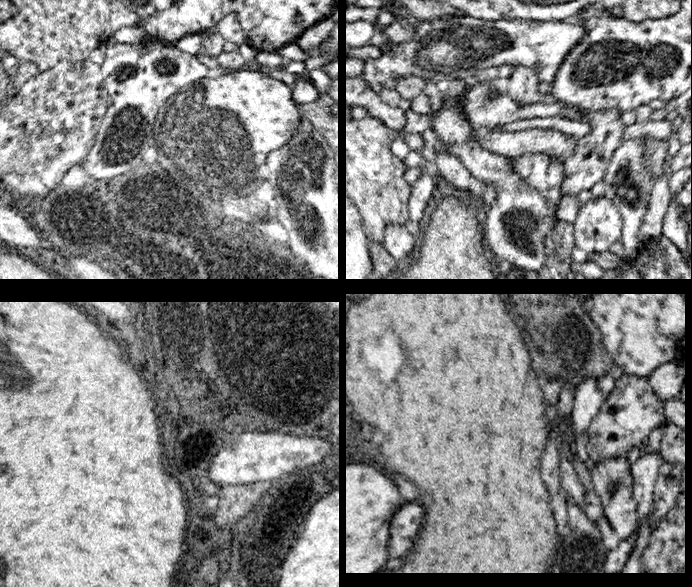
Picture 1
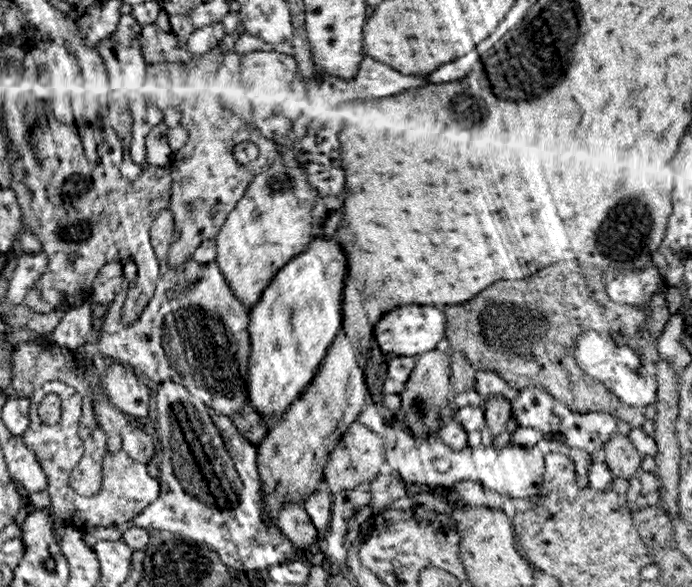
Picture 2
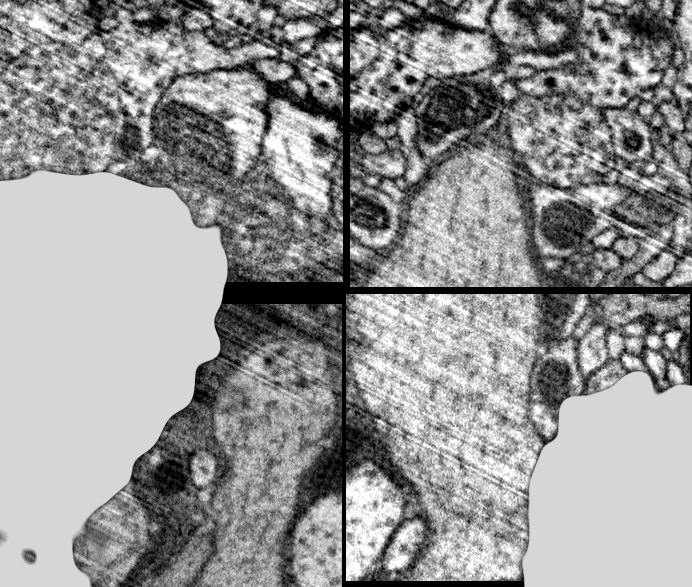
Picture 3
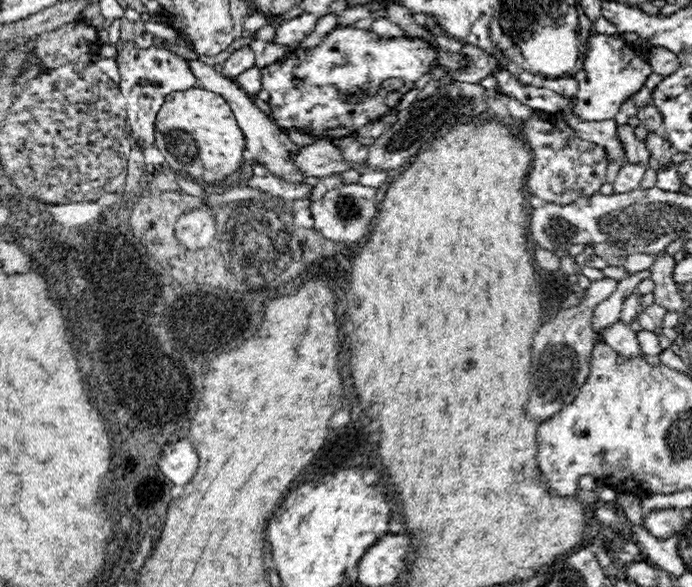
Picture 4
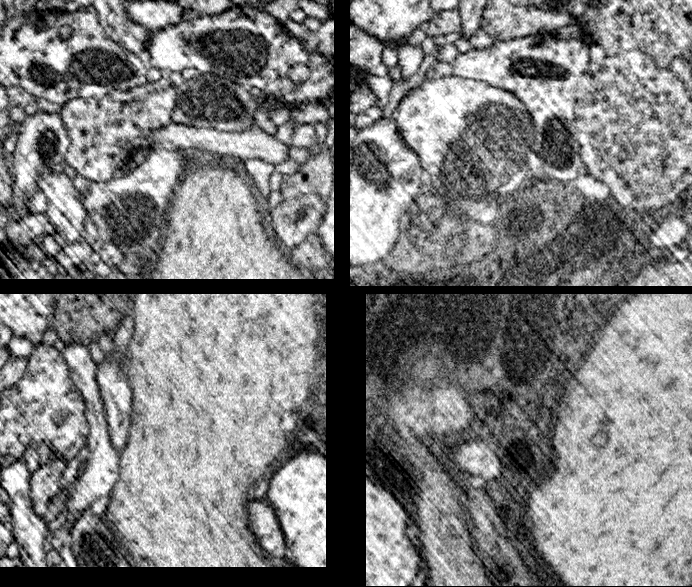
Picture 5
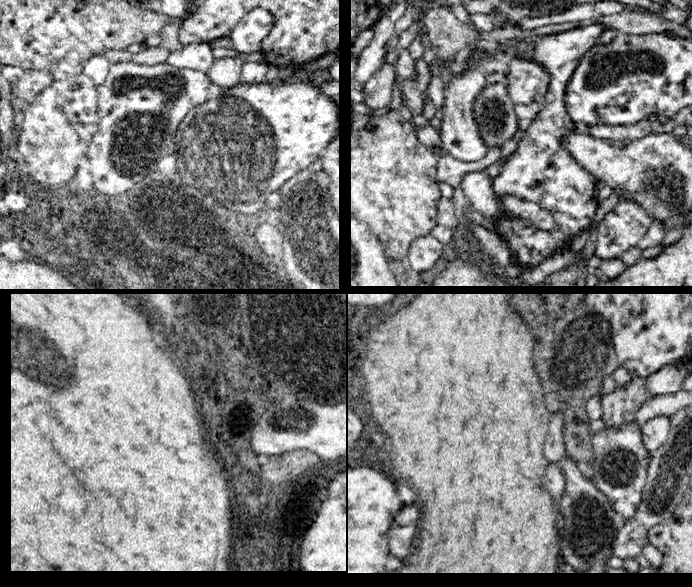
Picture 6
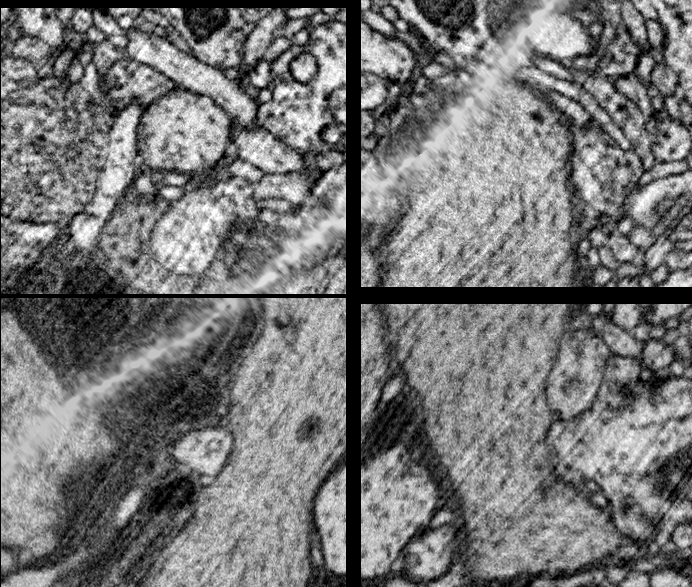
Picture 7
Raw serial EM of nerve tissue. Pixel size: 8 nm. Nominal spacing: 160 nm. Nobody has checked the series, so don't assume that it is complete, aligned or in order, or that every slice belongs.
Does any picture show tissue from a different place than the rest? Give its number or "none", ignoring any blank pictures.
2

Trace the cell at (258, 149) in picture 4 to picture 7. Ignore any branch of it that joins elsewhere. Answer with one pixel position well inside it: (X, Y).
(189, 74)

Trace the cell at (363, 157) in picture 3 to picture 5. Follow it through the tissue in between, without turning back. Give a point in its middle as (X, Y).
(254, 144)

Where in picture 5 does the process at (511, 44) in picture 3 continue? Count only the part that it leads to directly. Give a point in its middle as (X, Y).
(155, 15)

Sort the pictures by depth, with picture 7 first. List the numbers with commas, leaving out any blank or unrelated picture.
7, 4, 3, 5, 1, 6

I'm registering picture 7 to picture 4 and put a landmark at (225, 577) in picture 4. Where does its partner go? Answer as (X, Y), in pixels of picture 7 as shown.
(270, 567)

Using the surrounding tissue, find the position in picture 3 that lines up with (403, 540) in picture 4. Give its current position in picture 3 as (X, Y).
(426, 526)

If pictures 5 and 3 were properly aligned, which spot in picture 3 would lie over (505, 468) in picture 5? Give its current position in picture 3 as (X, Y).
(201, 480)

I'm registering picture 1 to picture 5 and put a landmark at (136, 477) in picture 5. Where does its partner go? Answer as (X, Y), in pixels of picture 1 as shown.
(534, 492)

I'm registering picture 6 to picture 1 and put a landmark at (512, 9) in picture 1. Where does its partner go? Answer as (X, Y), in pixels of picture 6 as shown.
(509, 21)

